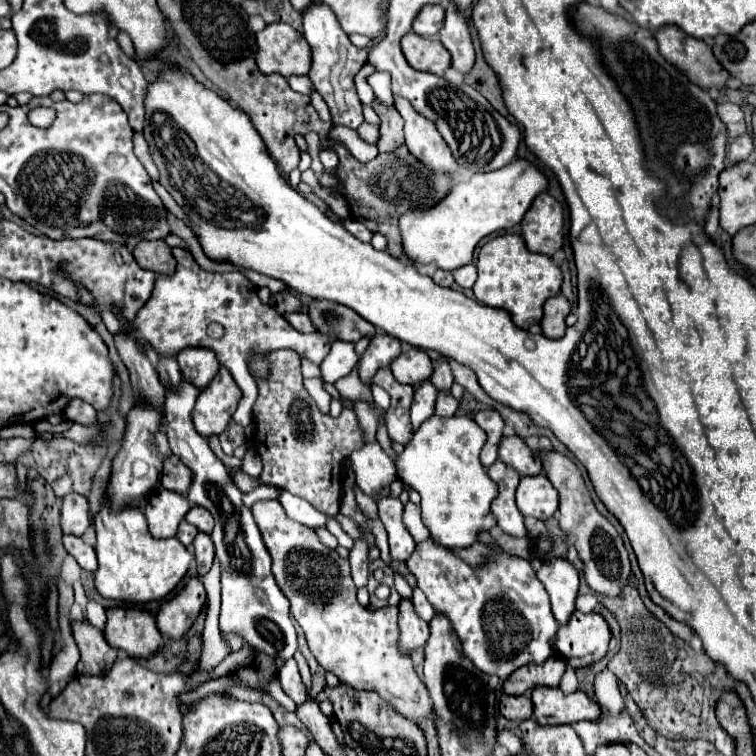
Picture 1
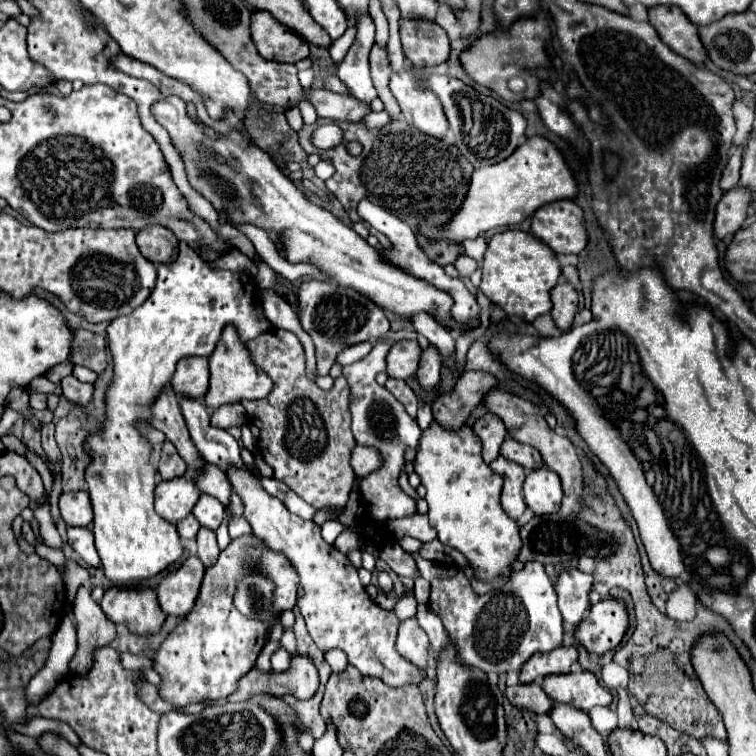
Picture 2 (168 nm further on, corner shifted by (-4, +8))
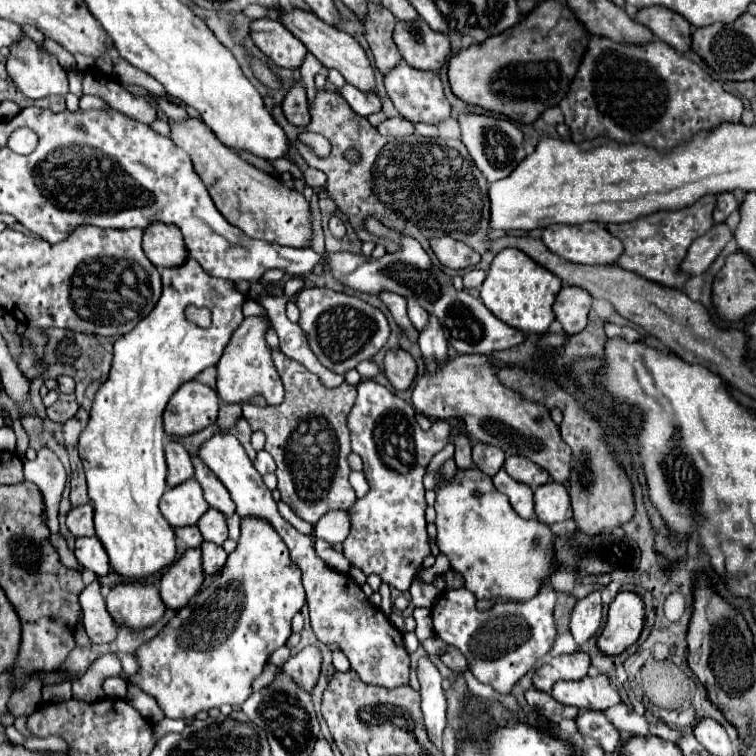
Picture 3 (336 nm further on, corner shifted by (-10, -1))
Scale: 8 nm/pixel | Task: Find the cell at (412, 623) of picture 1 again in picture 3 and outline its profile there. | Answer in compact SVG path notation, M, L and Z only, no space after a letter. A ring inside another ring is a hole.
M422 658L418 662L418 680L422 694L422 714L428 738L432 744L442 750L442 730L446 726L446 696L440 686L442 676L438 668L430 662L430 658Z

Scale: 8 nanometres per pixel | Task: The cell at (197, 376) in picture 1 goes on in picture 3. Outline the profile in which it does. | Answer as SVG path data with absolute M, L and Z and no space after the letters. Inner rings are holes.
M198 380L182 384L164 410L166 436L184 438L214 424L218 418L218 394Z

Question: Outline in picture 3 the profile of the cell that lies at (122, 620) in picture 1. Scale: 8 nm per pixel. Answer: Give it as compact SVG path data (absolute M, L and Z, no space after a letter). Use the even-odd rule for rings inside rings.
M150 582L116 584L110 588L106 604L118 626L128 626L134 630L156 624L166 610L158 588Z

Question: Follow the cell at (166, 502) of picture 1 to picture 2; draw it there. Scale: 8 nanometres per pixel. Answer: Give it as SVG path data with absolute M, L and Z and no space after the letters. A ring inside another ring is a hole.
M176 477L172 481L162 481L154 491L156 513L168 523L178 523L196 505L200 491L188 477Z

